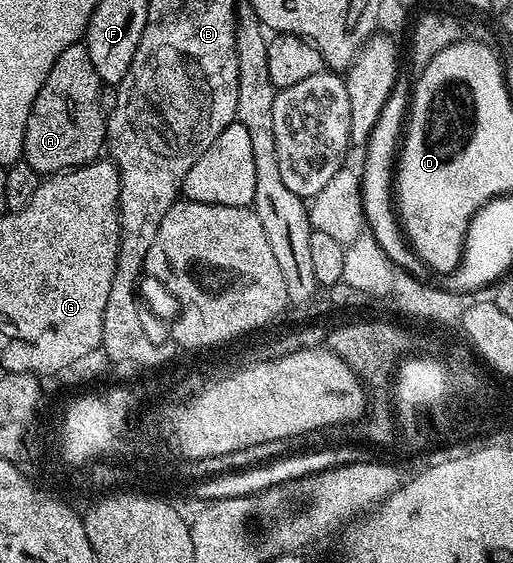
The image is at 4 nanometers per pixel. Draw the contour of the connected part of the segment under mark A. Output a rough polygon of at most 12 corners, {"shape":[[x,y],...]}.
{"shape":[[86,44],[57,55],[31,108],[22,160],[41,175],[104,152]]}

